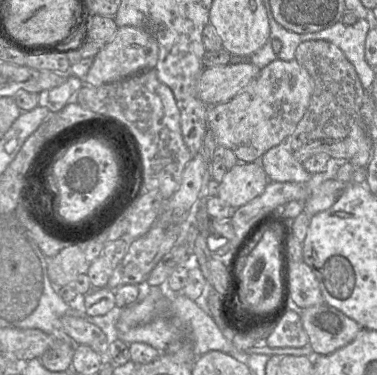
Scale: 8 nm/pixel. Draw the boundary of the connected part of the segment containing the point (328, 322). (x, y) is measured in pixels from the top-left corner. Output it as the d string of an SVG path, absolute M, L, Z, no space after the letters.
M325 303L300 311L308 344L316 355L329 355L353 341L361 326Z

